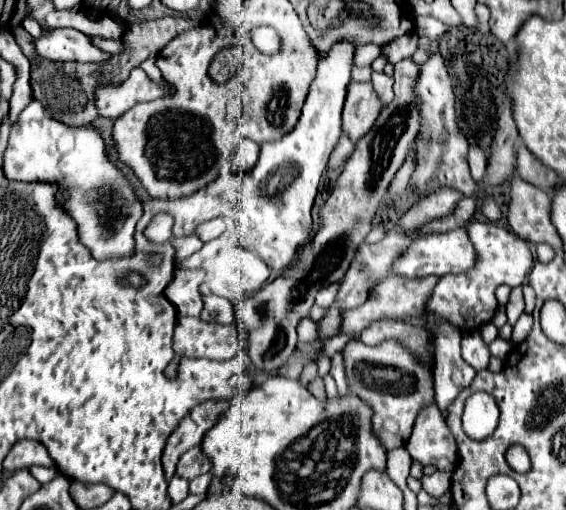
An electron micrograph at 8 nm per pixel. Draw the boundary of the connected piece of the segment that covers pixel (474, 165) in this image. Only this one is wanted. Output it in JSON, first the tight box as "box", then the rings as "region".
{"box":[469,145,485,183],"region":[[[471,145],[469,165],[471,165],[471,177],[479,183],[485,175],[485,157],[483,157],[483,151],[479,149],[479,145]]]}

